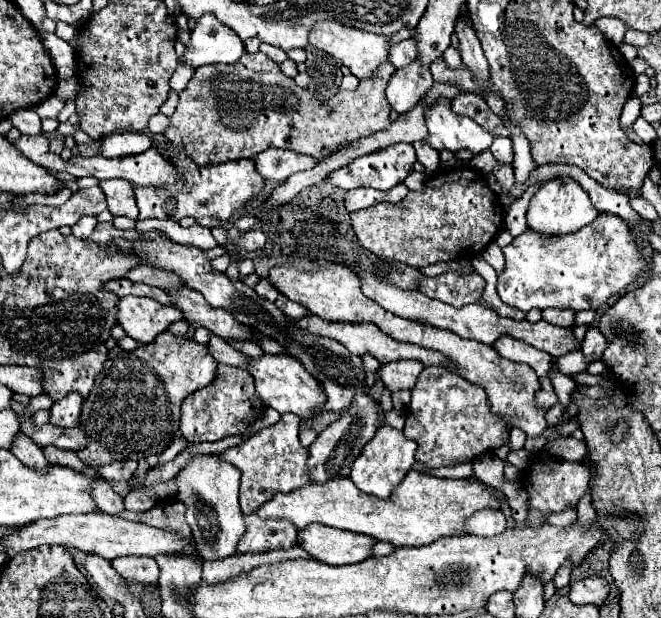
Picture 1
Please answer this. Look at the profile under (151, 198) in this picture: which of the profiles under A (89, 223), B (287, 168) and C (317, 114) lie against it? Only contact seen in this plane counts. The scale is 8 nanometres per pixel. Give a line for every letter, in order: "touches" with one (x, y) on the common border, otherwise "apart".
A: apart
B: touches (258, 171)
C: touches (209, 163)

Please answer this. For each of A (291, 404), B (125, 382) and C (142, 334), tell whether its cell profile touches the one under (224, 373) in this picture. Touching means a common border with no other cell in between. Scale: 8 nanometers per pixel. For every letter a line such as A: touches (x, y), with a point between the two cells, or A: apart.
A: touches (255, 388)
B: touches (191, 393)
C: apart

